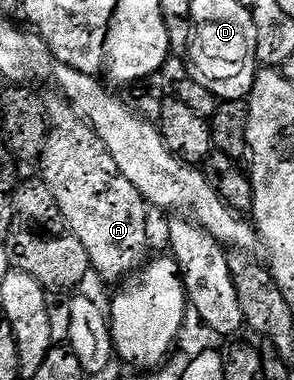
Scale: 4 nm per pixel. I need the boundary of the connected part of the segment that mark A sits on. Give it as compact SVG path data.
M50 100L47 105L47 136L39 158L40 180L48 185L51 195L55 195L55 203L59 207L61 217L69 224L66 225L68 232L74 233L79 243L83 243L89 256L90 270L94 274L98 273L105 281L124 282L142 268L150 256L150 210L140 191L121 174L115 159L105 150L105 144L99 140L89 122L82 119L68 101L56 100Z

